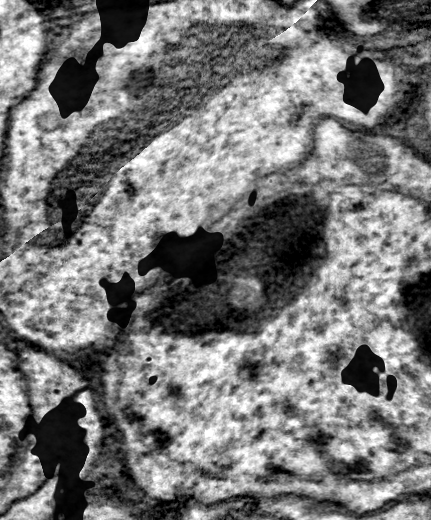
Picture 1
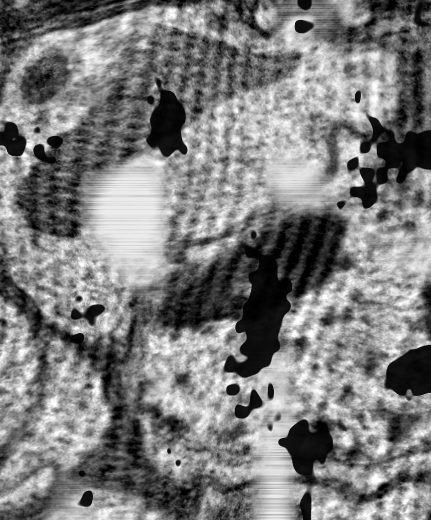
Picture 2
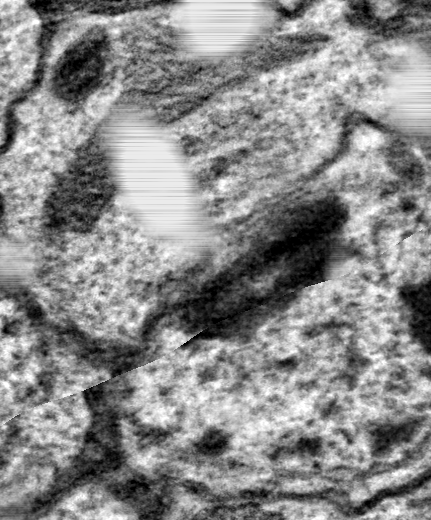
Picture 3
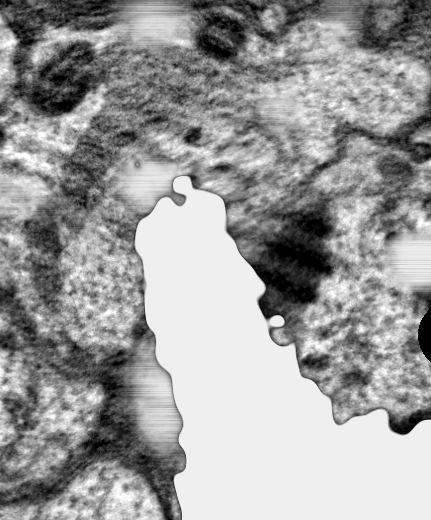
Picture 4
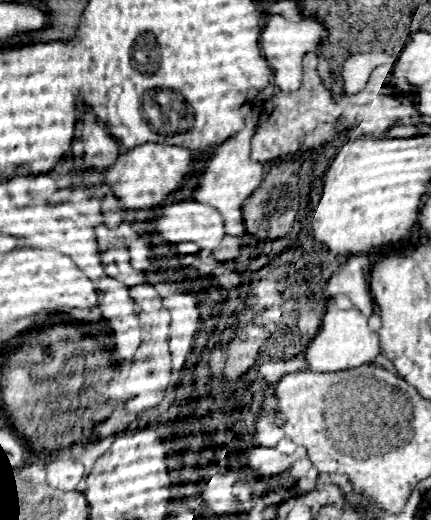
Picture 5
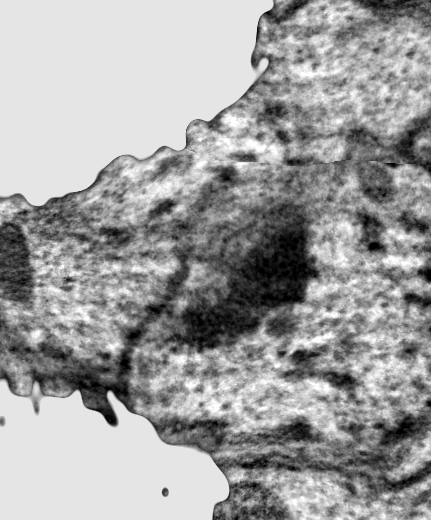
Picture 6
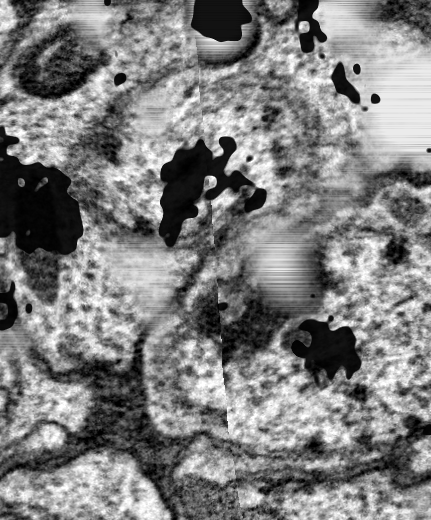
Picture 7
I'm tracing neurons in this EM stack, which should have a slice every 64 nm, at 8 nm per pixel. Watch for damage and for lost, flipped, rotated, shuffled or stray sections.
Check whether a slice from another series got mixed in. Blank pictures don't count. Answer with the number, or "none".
5

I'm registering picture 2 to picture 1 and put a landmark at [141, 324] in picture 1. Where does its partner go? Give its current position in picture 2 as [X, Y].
[149, 316]

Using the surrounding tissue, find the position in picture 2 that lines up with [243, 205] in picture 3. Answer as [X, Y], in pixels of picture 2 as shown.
[237, 221]

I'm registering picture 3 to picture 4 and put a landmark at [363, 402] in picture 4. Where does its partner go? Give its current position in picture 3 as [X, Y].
[350, 409]

